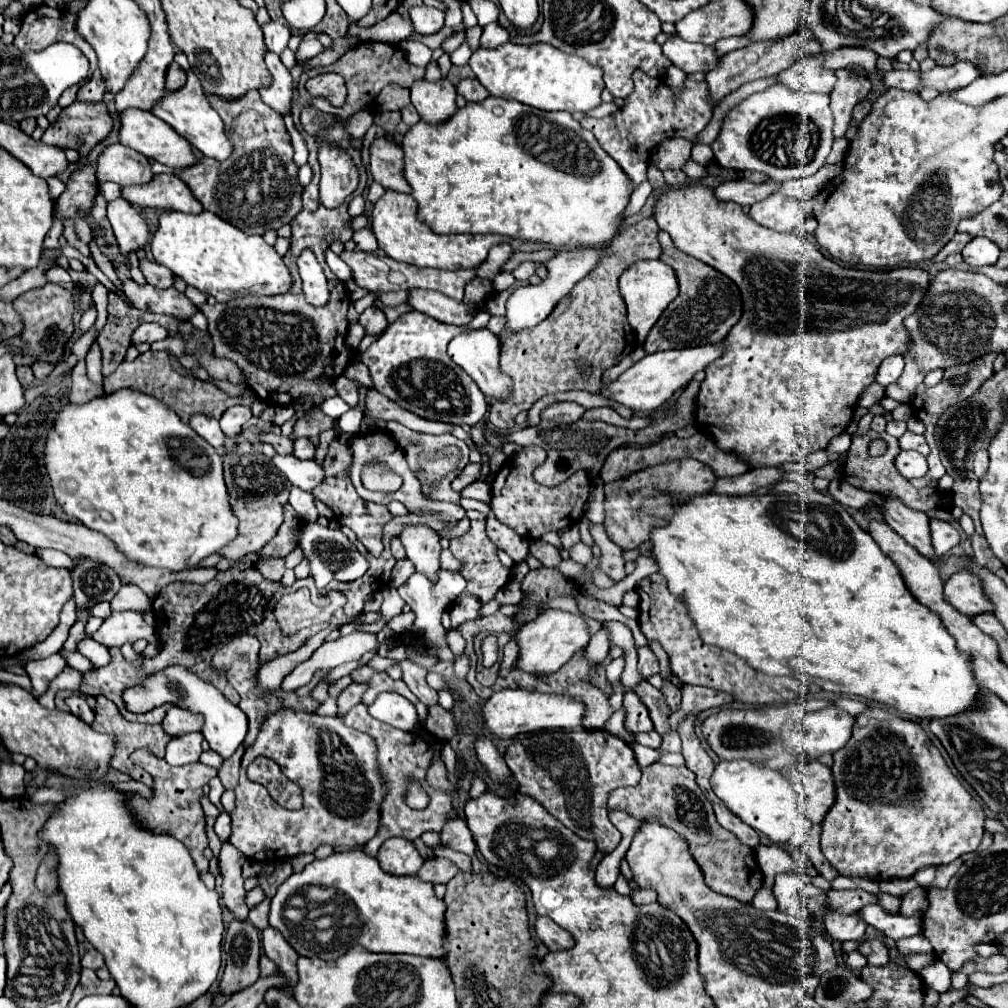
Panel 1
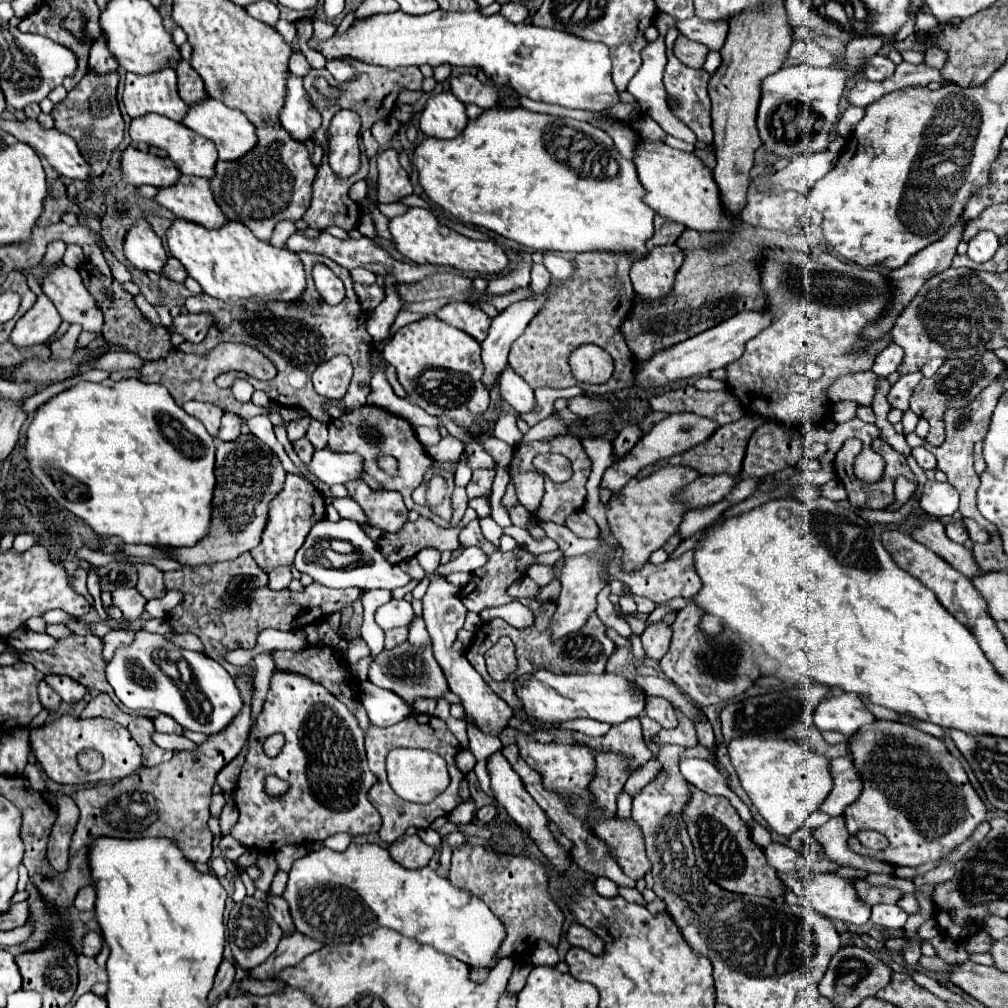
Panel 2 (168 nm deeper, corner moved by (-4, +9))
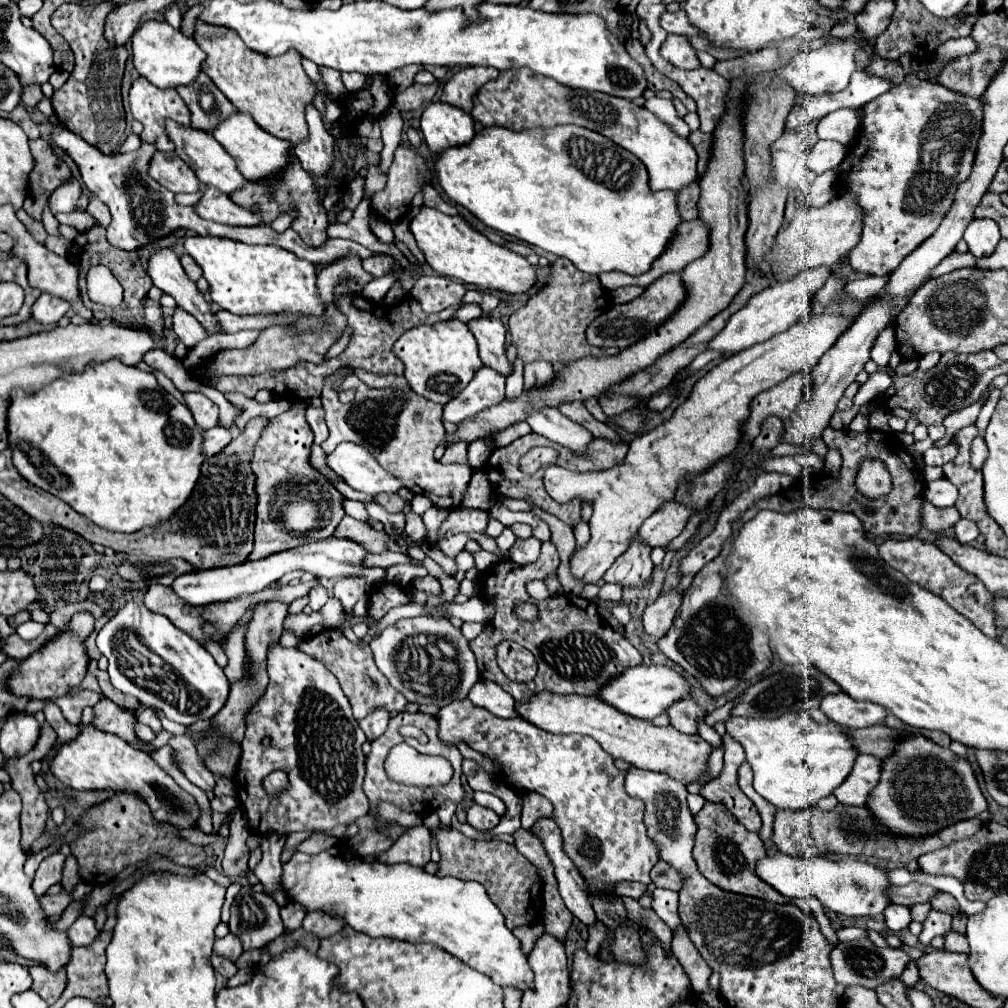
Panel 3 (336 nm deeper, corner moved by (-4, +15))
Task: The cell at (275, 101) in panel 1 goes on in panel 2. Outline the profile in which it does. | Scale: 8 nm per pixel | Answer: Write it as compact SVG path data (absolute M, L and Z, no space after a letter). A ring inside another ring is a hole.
M287 72L287 96L279 112L279 120L281 126L301 142L309 140L321 126L319 112L311 106L301 78L293 72Z

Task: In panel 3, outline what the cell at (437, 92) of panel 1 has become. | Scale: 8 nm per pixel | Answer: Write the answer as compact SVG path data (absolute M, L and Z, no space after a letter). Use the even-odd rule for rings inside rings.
M433 102L421 116L421 132L433 154L441 154L445 148L469 144L475 138L473 120L459 108Z

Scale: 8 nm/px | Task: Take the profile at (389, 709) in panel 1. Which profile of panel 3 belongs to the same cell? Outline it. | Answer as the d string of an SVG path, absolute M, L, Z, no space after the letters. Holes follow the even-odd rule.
M377 710L377 712L369 714L365 720L361 720L359 726L361 726L361 730L365 732L367 740L373 742L373 740L377 740L377 738L385 732L387 722L389 722L389 714L387 714L385 710Z

